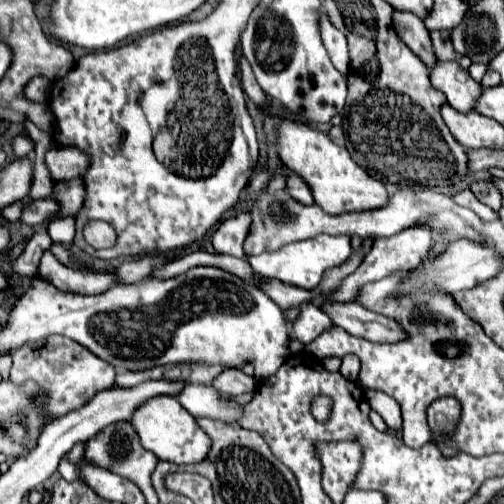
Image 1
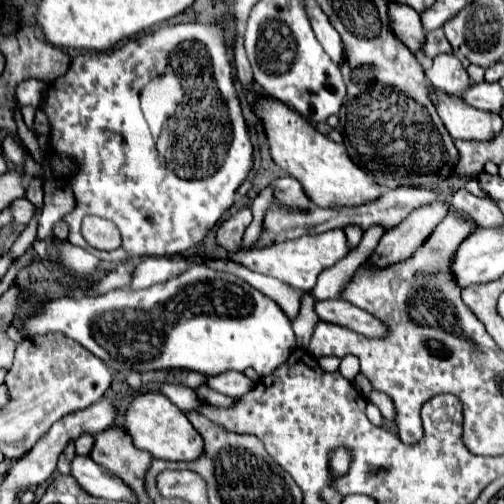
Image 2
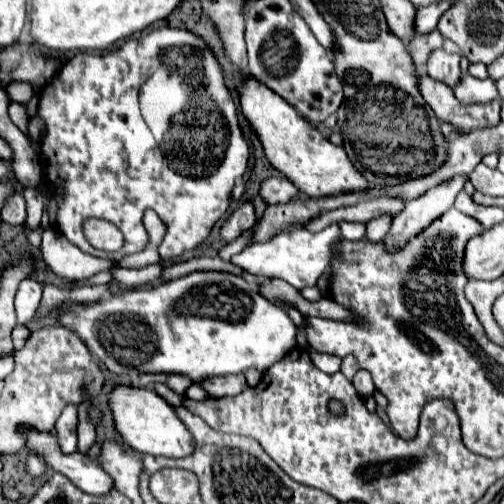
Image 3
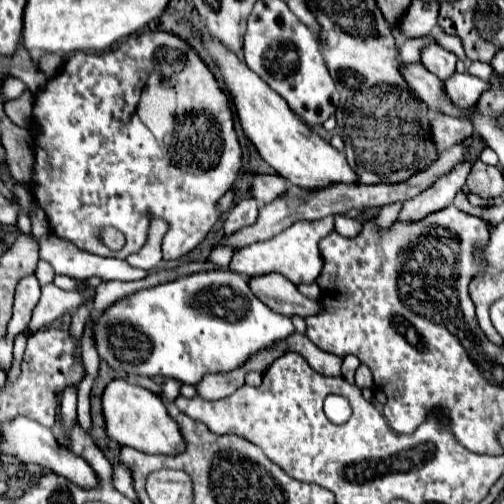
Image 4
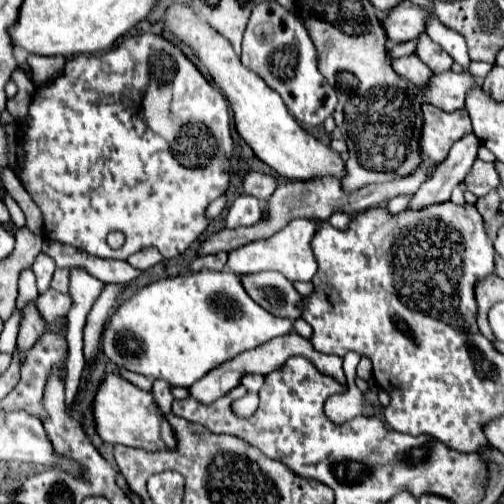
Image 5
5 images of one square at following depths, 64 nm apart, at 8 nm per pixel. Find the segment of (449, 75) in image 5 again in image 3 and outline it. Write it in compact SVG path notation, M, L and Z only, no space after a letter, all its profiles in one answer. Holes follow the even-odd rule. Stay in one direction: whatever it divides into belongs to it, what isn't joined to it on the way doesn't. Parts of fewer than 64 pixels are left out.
M464 76L464 80L454 88L454 94L462 104L488 104L500 98L494 80L478 80L472 76Z

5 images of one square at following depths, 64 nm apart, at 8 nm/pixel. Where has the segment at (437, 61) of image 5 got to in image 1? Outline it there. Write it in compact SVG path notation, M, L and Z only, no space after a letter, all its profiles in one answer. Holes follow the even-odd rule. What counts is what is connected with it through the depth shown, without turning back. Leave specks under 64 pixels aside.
M456 60L452 62L438 62L432 72L430 80L436 90L444 92L448 98L448 104L458 112L474 112L476 100L482 94L482 86L472 80L468 70L462 70Z

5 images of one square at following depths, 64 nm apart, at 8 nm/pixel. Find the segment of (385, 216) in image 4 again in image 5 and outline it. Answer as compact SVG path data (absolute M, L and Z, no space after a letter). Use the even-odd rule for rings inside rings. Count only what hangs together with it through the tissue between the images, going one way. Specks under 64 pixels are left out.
M396 196L396 200L390 200L388 204L386 204L386 210L390 212L390 214L398 214L398 212L402 212L406 206L408 206L408 200L410 200L412 196Z

